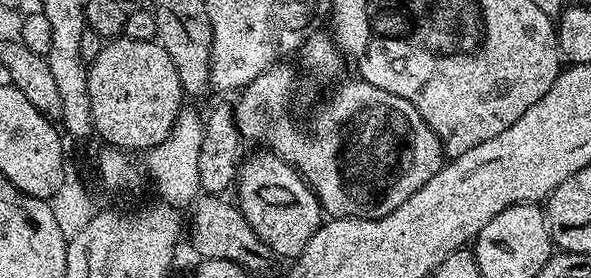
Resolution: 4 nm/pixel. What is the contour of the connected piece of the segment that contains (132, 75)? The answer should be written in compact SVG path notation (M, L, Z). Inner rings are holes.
M123 36L105 41L98 56L88 67L88 83L90 112L95 133L101 134L108 141L105 143L109 147L125 152L137 152L136 150L147 152L162 144L162 140L166 140L166 136L172 134L176 118L186 101L178 68L174 68L174 60L170 60L170 52L166 52L166 48L162 48L159 41L130 40Z

